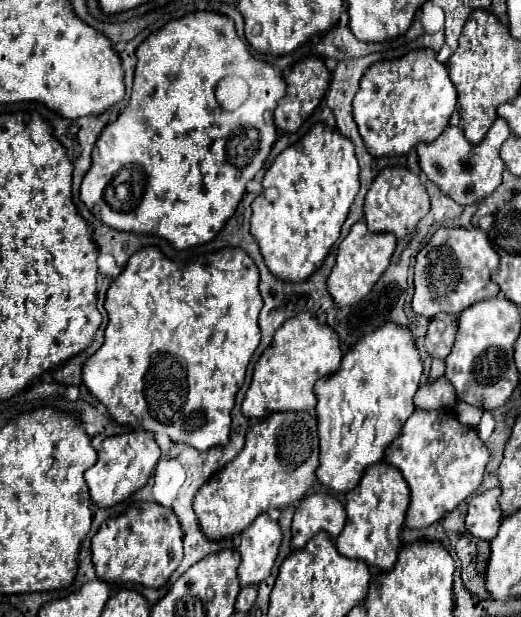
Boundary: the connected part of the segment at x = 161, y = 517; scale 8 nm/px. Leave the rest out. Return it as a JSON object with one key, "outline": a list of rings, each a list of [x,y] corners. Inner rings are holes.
{"outline":[[[141,501],[139,507],[131,507],[119,517],[107,519],[97,535],[91,539],[91,553],[93,553],[93,565],[97,571],[97,577],[107,583],[141,583],[145,587],[161,587],[167,583],[169,575],[179,567],[183,559],[183,531],[177,521],[177,515],[171,509],[161,507],[159,503]]]}

